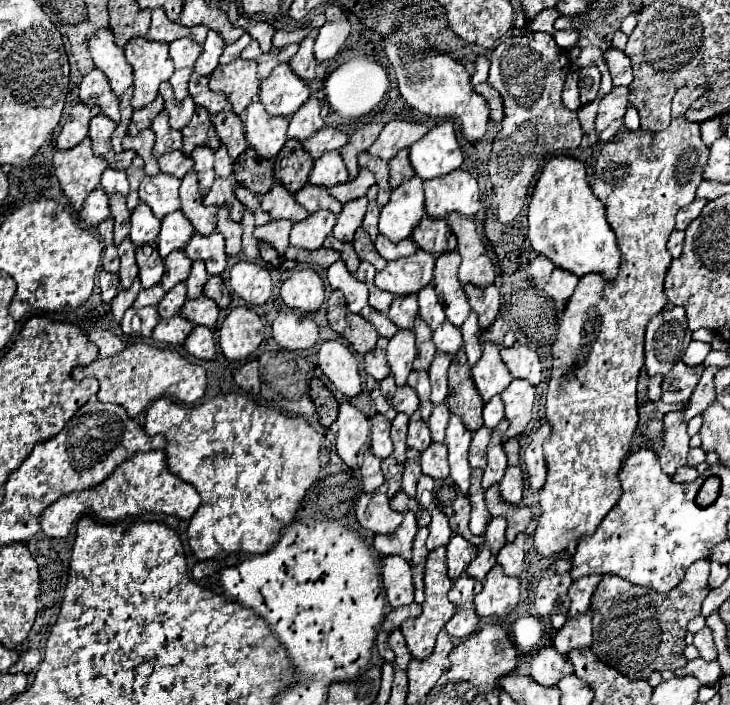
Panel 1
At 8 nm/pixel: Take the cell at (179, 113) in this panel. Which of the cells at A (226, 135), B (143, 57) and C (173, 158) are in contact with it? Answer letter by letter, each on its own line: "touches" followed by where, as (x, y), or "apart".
A: apart
B: touches (159, 86)
C: apart

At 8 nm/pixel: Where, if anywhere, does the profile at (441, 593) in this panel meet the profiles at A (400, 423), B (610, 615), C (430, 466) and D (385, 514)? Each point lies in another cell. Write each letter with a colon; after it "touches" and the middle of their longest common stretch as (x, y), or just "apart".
A: apart
B: apart
C: apart
D: apart

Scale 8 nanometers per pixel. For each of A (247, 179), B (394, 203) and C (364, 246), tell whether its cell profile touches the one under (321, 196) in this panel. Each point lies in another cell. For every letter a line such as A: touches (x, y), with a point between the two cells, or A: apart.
A: apart
B: apart
C: apart

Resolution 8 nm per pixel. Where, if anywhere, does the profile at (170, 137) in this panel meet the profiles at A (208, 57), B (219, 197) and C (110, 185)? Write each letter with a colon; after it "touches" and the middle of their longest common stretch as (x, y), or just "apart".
A: apart
B: apart
C: apart

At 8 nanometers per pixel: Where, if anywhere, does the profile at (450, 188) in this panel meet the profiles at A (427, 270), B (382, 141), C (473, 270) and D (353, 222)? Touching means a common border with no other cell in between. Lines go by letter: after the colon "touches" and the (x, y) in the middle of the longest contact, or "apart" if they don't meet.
A: apart
B: apart
C: touches (455, 212)
D: apart

